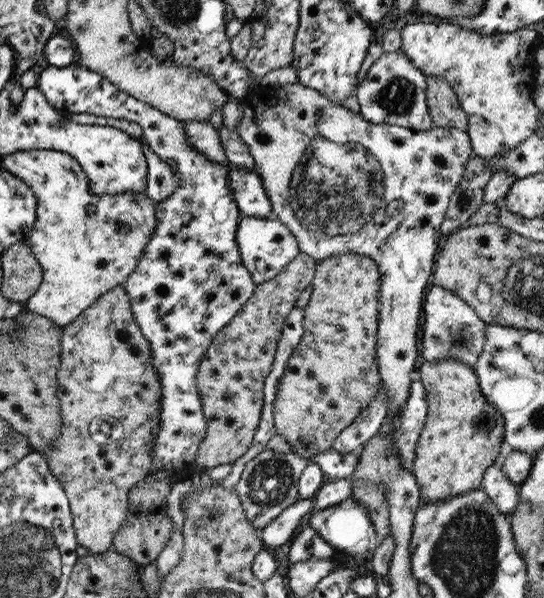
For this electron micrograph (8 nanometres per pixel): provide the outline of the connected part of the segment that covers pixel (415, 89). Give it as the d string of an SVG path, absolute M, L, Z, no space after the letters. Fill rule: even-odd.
M383 51L379 59L371 64L365 79L357 85L355 93L359 102L359 113L372 124L394 125L411 131L433 128L427 104L426 76L402 51Z

